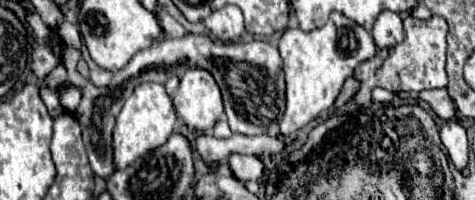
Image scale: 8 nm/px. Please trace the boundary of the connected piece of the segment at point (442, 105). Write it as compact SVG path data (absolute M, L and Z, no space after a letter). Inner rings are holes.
M426 89L426 91L420 91L420 93L414 93L418 99L426 101L432 111L442 119L442 121L448 121L454 117L454 103L450 101L446 89Z

